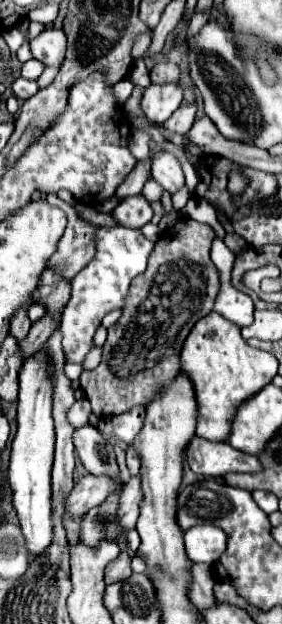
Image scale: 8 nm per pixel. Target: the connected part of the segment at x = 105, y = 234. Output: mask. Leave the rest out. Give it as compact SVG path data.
M99 227L97 257L71 279L71 299L63 309L63 353L69 363L83 365L87 353L93 349L93 335L97 333L101 319L113 309L123 309L129 293L129 283L133 277L145 271L151 249L153 243L147 241L139 229Z

